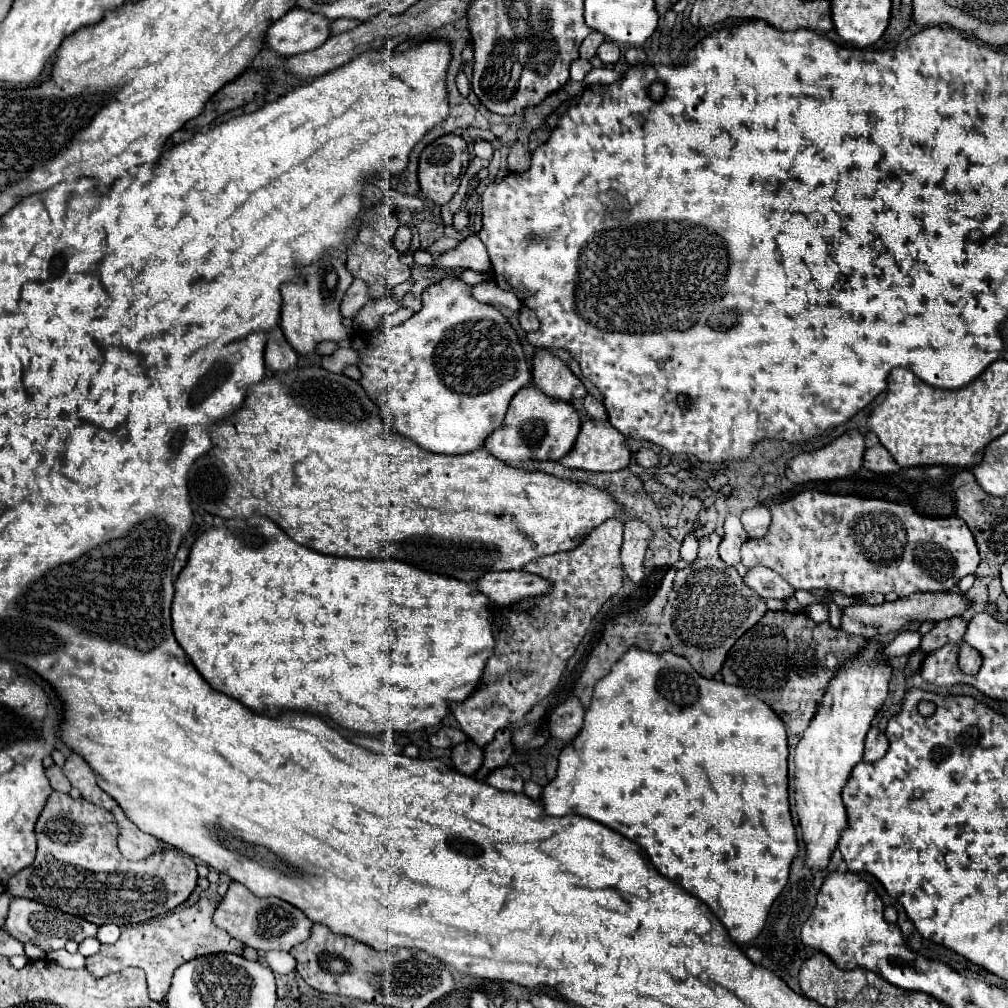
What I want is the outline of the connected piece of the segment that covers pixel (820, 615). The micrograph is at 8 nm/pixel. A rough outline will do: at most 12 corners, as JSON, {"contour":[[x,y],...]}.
{"contour":[[825,603],[807,607],[807,615],[813,621],[827,621],[829,609]]}

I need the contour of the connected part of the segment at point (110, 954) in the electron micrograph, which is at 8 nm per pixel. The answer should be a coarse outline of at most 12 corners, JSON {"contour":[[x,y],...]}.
{"contour":[[201,897],[121,929],[87,957],[105,977],[141,967],[153,1001],[163,1001],[177,965],[243,945],[213,925]]}

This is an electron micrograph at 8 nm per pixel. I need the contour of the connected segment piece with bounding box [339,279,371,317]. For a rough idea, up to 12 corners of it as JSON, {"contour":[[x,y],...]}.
{"contour":[[353,279],[339,311],[353,317],[371,297],[361,279]]}

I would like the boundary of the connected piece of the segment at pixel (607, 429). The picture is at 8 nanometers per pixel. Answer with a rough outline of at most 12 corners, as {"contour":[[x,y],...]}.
{"contour":[[609,421],[581,425],[563,467],[619,471],[631,461]]}

